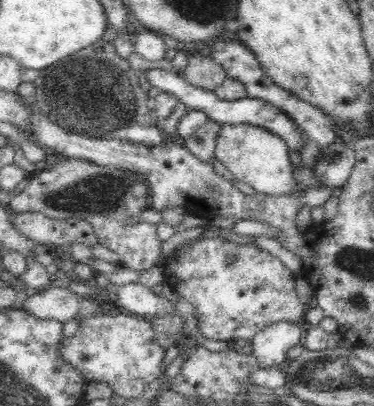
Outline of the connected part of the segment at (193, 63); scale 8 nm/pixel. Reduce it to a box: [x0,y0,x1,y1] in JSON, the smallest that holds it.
[182,56,227,91]

